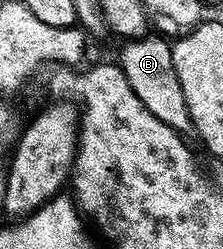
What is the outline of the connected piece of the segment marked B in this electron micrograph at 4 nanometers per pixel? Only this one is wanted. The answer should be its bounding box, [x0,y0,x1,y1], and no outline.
[120,34,193,134]

